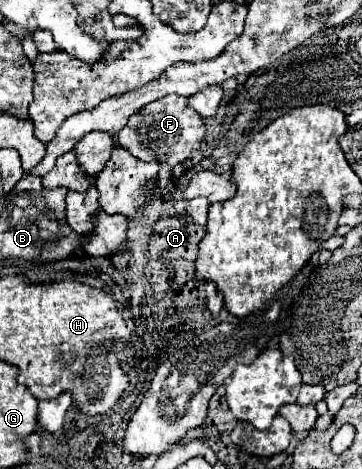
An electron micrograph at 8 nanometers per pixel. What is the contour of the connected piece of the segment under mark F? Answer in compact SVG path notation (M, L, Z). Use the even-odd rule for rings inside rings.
M166 95L156 103L148 103L128 119L124 129L118 131L118 143L140 161L158 161L170 167L182 165L192 157L194 151L200 149L200 143L206 135L204 119L190 109L186 101L188 99L180 95Z

